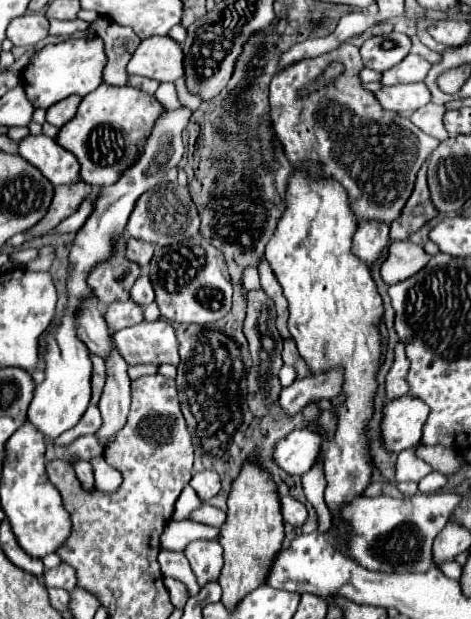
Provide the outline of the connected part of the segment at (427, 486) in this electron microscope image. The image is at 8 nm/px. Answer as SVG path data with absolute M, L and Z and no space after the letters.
M433 471L433 473L425 475L425 477L419 481L419 491L421 491L421 493L433 493L433 491L437 491L437 489L445 487L446 484L446 476L441 475L441 473L437 473L437 471Z

